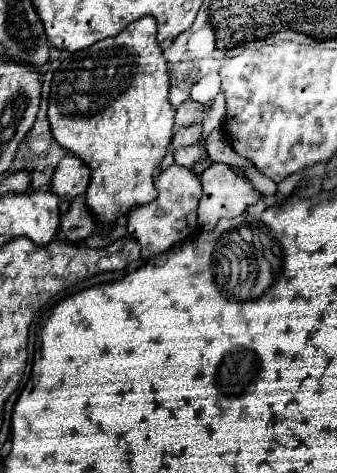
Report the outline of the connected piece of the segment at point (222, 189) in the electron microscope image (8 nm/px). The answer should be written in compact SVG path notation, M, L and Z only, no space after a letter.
M213 162L209 168L205 168L201 172L199 180L203 186L203 194L201 194L201 200L197 206L197 222L205 232L211 230L219 218L235 218L249 206L263 200L263 194L253 188L251 180L247 178L247 174L243 170L223 164L223 162Z

